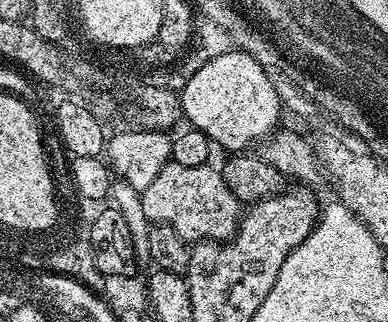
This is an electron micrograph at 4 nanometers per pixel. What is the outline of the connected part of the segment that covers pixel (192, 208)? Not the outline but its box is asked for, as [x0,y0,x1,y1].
[141,163,241,242]

